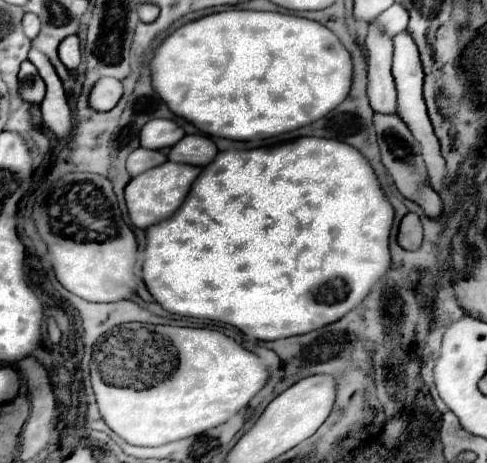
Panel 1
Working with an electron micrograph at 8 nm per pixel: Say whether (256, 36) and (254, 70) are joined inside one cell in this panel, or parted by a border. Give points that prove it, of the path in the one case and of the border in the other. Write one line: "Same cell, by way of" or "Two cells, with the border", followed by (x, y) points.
Same cell, by way of (252, 53)

